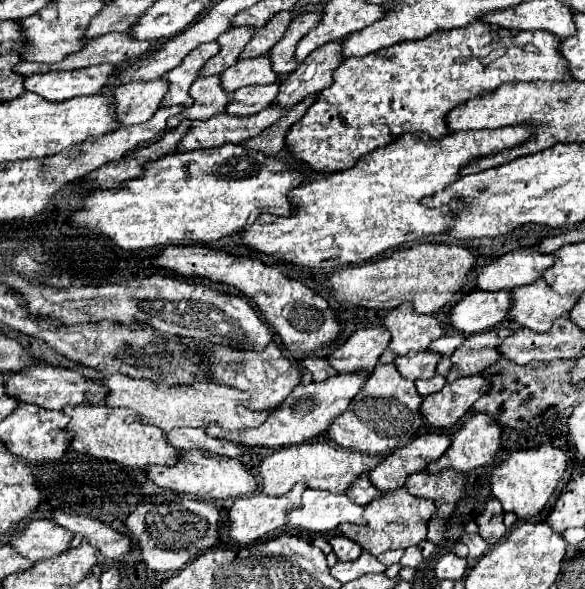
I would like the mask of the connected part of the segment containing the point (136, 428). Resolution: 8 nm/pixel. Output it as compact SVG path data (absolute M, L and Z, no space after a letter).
M78 404L62 410L70 416L68 432L72 432L70 446L76 452L90 454L94 458L106 458L132 468L144 468L150 464L176 464L180 452L166 442L160 428L146 424L140 416L128 408L108 408L104 404Z

